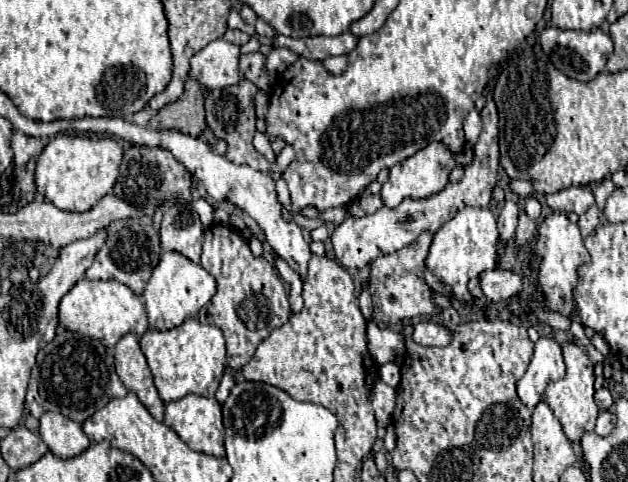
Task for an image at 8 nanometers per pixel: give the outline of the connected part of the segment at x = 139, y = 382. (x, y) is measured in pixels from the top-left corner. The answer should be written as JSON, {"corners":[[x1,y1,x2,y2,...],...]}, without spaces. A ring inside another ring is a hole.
{"corners":[[129,333,115,345,115,371,121,383,139,397,155,421,163,421,165,403,159,399,159,393,153,385,151,371,147,367,145,355,139,347,139,337]]}

